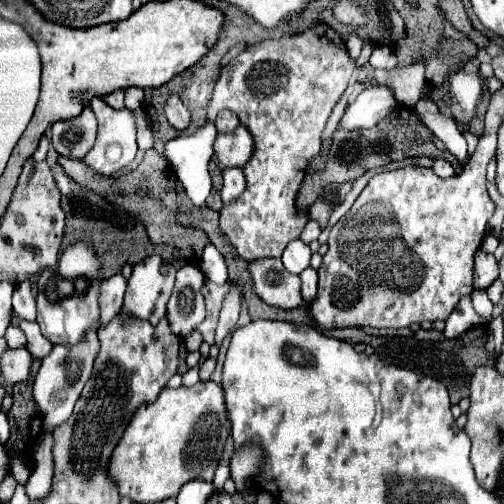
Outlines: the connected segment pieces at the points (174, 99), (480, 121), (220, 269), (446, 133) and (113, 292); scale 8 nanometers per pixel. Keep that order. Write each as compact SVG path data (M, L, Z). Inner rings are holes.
M172 94L172 96L168 98L164 110L166 110L166 118L168 118L168 122L170 122L172 128L176 128L176 130L186 130L186 128L188 128L188 124L190 124L190 112L188 112L188 108L182 104L180 96Z
M486 92L483 94L483 97L484 102L477 107L478 112L476 113L476 116L474 116L474 120L470 122L470 126L468 126L476 136L480 136L480 134L482 134L482 130L484 130L484 117L491 98L491 93Z
M208 244L204 248L204 256L202 256L202 264L200 264L200 270L204 272L204 276L216 284L224 284L228 282L228 268L226 268L226 262L222 258L222 254L212 246Z
M426 112L420 114L420 122L436 136L440 138L446 148L462 162L466 158L466 140L460 134L460 130L456 128L456 122L452 118L448 118L442 112Z
M116 274L116 276L100 282L98 302L100 302L100 320L102 320L102 326L106 326L122 310L124 292L126 292L126 280L124 280L122 274Z

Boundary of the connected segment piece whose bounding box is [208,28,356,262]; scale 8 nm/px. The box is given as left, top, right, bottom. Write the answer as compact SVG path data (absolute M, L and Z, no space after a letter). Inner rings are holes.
M310 28L296 36L282 36L280 40L264 40L256 46L248 46L238 54L228 66L222 68L220 78L216 80L212 102L208 104L208 118L214 120L222 108L230 108L240 118L240 124L250 130L254 136L254 154L245 165L246 190L234 200L222 206L220 210L220 228L230 238L232 246L246 260L260 258L280 258L286 244L296 240L306 226L308 218L296 214L296 194L306 174L306 166L320 152L322 130L344 94L350 74L354 70L354 60L348 56L342 40L332 36L330 30L324 30L328 36L318 36L316 28Z

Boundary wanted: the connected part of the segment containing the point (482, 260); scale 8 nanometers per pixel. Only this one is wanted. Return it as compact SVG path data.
M478 248L474 254L472 286L476 290L486 290L496 278L498 278L498 262L496 262L494 254L488 254L482 248Z

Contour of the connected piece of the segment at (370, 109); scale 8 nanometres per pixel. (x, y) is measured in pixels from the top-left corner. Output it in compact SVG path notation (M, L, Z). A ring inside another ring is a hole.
M370 86L358 94L358 98L348 106L344 118L340 120L340 130L360 130L372 128L382 118L386 118L396 106L394 94L384 86Z

